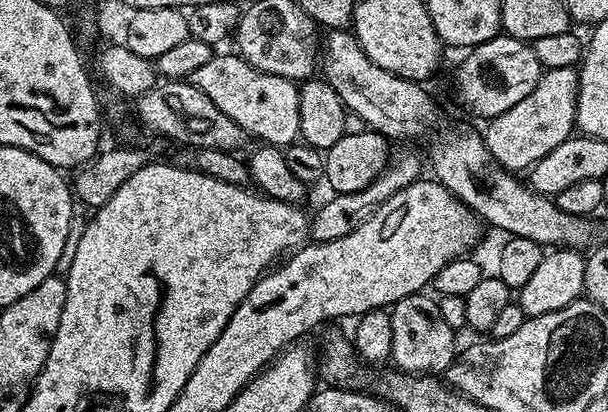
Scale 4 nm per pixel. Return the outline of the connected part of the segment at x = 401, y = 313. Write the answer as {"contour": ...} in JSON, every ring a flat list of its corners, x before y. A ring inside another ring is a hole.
{"contour":[[428,293,412,294,403,300,394,302,389,310,391,328,391,359,394,367,404,373,418,376,437,376,449,369,455,357,453,338,455,331,447,328,447,320,443,320,443,312,439,312,436,297,428,298]]}

